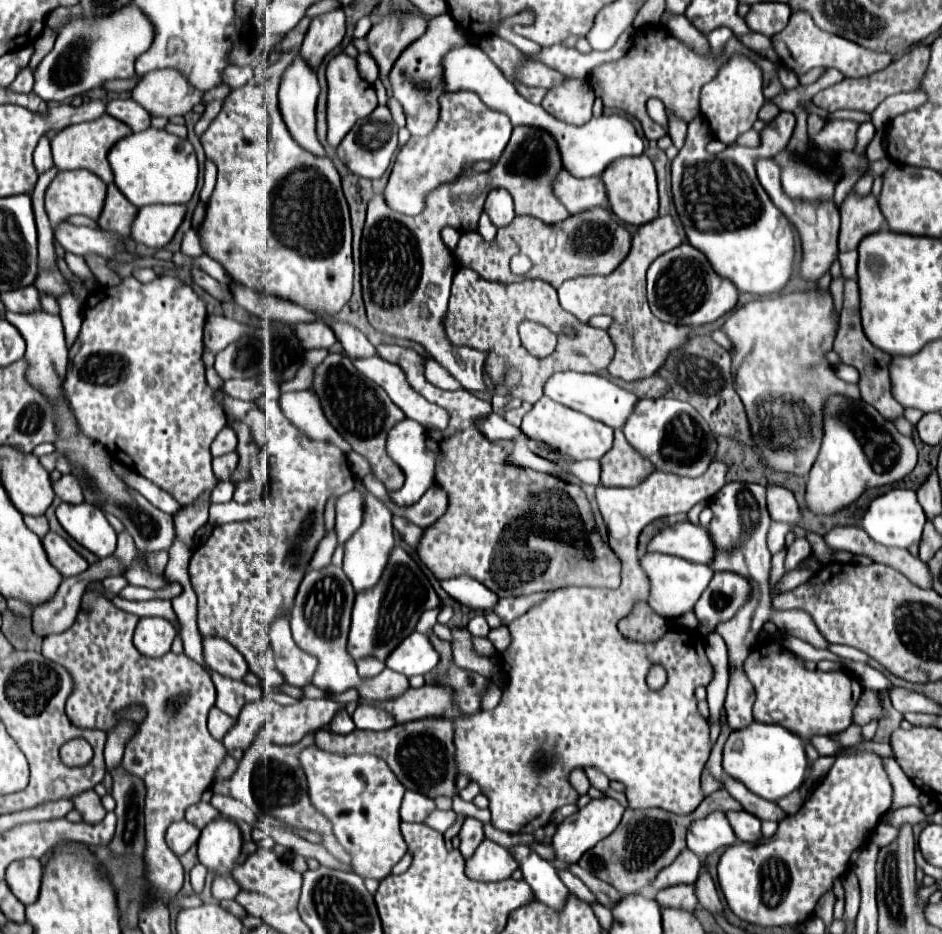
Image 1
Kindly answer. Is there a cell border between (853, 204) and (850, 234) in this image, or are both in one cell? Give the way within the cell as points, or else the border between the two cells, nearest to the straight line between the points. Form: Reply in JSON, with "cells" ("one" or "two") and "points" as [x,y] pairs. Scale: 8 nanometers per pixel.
{"cells":"one","points":[[852,219]]}

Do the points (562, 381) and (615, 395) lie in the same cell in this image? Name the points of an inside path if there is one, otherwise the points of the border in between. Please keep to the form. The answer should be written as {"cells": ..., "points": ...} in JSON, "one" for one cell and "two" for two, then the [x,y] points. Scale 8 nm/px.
{"cells":"one","points":[[589,389]]}

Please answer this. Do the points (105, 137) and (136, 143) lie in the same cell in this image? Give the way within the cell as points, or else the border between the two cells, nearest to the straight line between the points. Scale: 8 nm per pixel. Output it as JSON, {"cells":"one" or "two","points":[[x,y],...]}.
{"cells":"two","points":[[114,183],[113,169],[108,159],[109,152],[119,140],[130,136],[132,133]]}

